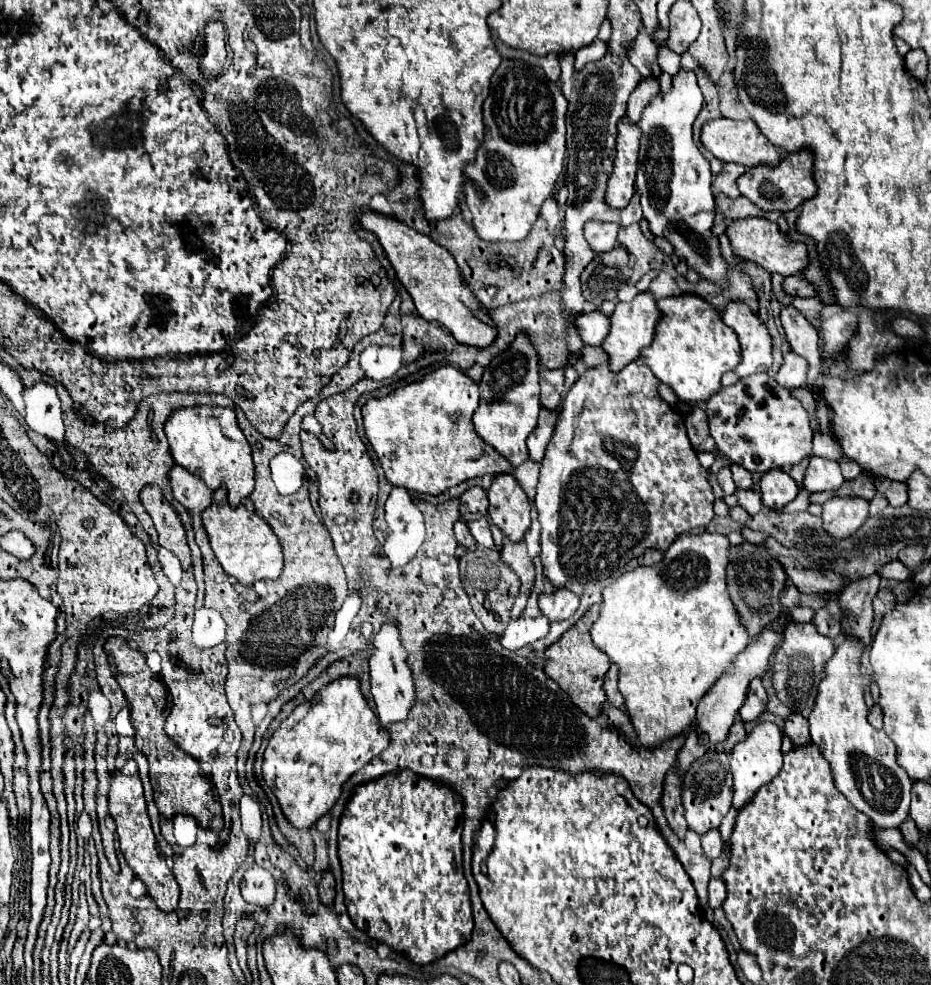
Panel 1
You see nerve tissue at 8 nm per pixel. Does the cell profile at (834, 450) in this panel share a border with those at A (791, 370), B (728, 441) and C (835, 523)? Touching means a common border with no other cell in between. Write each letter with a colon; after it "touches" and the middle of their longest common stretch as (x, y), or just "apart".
A: apart
B: touches (812, 443)
C: apart

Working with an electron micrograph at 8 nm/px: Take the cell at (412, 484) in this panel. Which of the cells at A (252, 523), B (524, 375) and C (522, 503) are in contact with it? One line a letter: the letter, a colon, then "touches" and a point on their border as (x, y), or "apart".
A: apart
B: touches (481, 438)
C: touches (502, 473)

